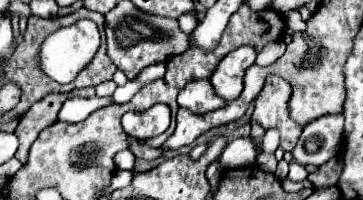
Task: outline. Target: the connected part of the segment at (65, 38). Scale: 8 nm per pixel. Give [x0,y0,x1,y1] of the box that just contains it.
[41,20,99,84]

